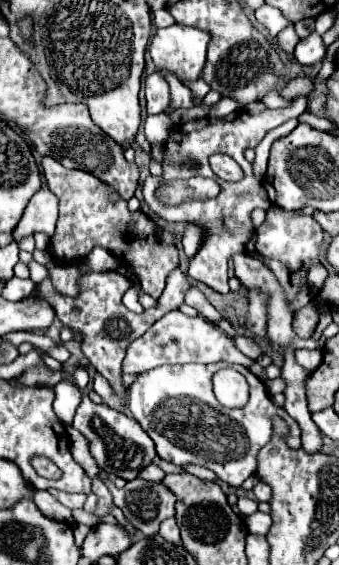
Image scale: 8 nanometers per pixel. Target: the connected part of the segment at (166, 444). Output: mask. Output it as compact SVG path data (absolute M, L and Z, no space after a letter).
M190 363L190 365L162 365L162 367L156 367L152 371L144 371L128 387L128 409L134 415L134 419L140 423L140 427L150 435L150 439L156 445L156 453L162 459L172 461L174 465L186 465L186 463L204 465L206 469L214 471L220 481L224 481L232 487L240 487L250 475L256 473L256 453L260 451L260 447L264 447L272 439L272 419L282 417L286 421L288 435L284 435L284 441L292 449L300 449L300 427L282 407L276 407L270 401L270 395L266 393L264 383L256 375L252 375L244 365L236 365L234 369L240 371L248 379L250 401L242 409L222 407L212 393L212 375L224 367L230 367L230 365L224 365L224 363L216 363L216 365Z

